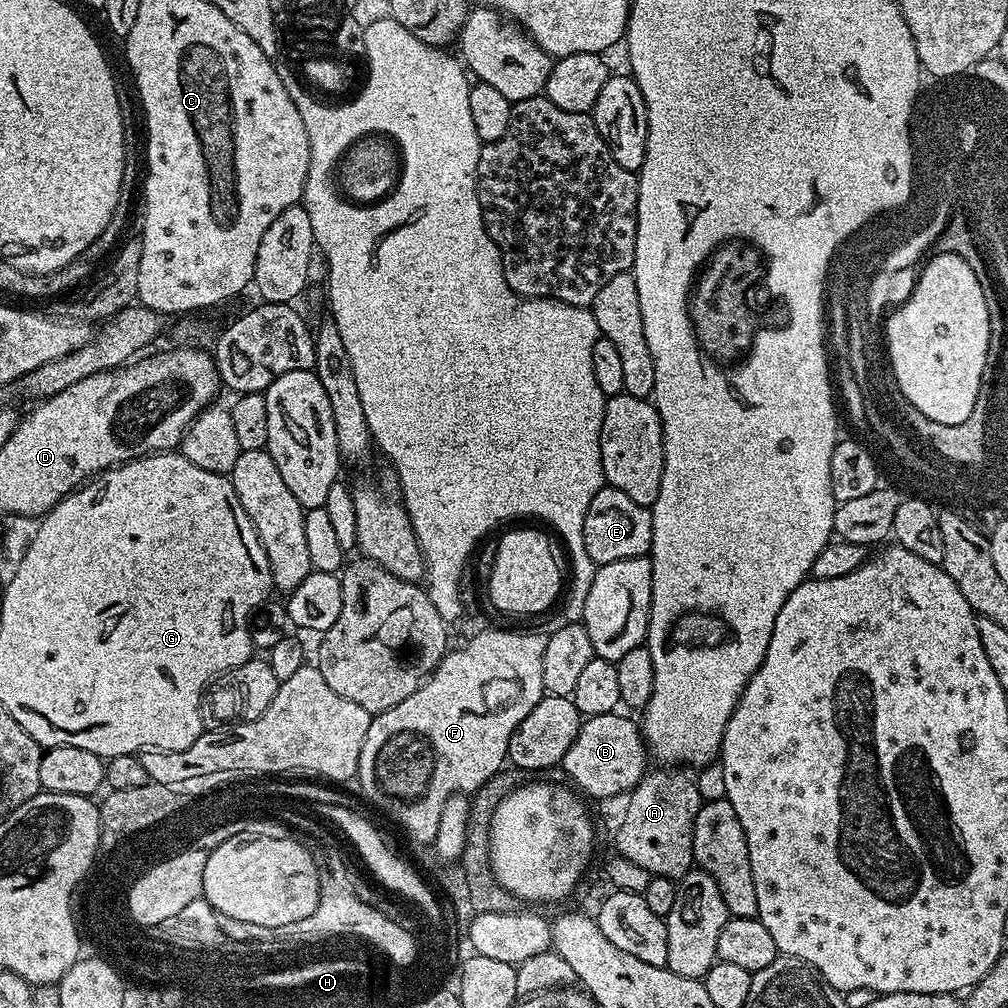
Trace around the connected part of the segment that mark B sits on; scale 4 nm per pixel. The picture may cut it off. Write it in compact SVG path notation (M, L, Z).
M614 711L587 717L578 730L578 738L574 738L570 750L566 750L562 771L585 797L594 796L600 801L608 796L630 793L646 775L650 753L641 725L637 721L635 724L628 716L620 715L619 711Z

